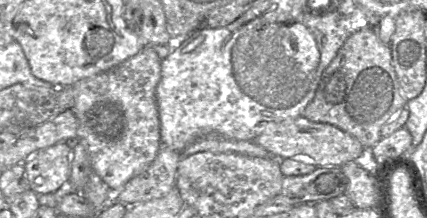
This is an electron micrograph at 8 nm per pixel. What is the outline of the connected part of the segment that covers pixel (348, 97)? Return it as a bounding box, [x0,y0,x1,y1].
[302,28,406,148]

